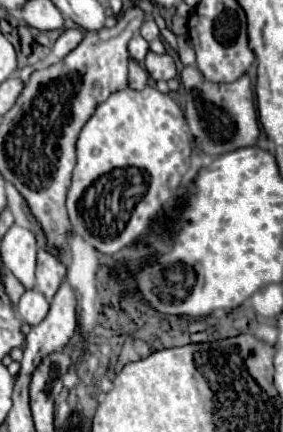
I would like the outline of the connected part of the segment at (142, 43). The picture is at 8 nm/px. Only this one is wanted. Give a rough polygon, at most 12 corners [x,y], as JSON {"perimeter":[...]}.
{"perimeter":[[137,33],[127,47],[131,59],[143,63],[149,45]]}

